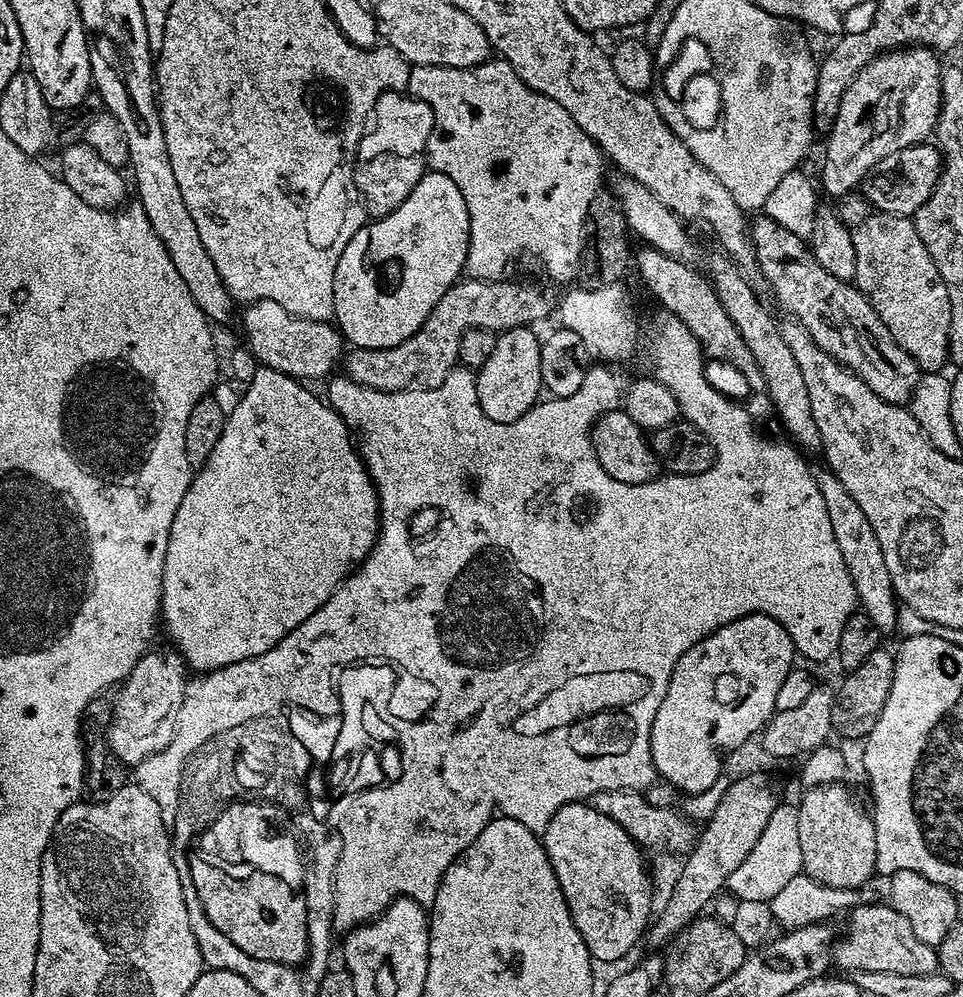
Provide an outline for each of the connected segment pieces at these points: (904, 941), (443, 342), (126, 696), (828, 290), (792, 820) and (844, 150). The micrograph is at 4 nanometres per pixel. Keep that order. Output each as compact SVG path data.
M888 902L858 905L847 913L848 929L844 937L837 939L834 944L835 967L845 968L845 973L853 974L860 971L897 971L898 974L930 975L938 968L938 952L935 947L927 945L914 934L910 922L892 908Z
M509 278L499 280L461 279L453 288L446 290L442 298L430 310L426 322L406 342L389 348L353 347L343 357L342 372L356 384L370 390L405 392L406 390L430 390L446 382L446 374L457 367L459 343L471 328L484 328L499 334L511 328L536 326L554 308L554 300L532 284L515 284Z
M175 651L145 652L119 685L116 700L111 701L112 720L108 723L108 745L126 766L141 764L146 758L166 750L178 726L178 710L190 679L189 669Z
M766 214L756 218L750 224L756 268L768 279L777 302L792 315L789 317L802 325L826 354L866 382L878 398L891 404L907 405L916 384L922 379L922 370L914 358L894 342L890 330L886 330L886 322L882 322L872 303L860 293L855 283L839 280L834 274L822 270L805 237L786 230L784 223L772 220Z
M778 806L762 830L762 838L754 842L754 850L746 854L746 860L738 870L734 870L728 879L727 889L736 896L735 899L770 902L786 882L802 872L802 846L798 846L798 814L796 808Z
M923 46L893 48L884 52L862 68L858 78L842 94L838 114L831 121L832 133L828 136L828 145L824 148L824 165L820 168L820 184L832 195L832 198L845 195L857 186L863 185L873 168L878 166L890 154L906 150L906 146L923 144L936 131L942 102L942 63L935 51Z

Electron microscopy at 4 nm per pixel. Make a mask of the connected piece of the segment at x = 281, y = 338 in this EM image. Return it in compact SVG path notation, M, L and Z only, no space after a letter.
M253 300L245 308L246 347L261 365L295 376L301 382L312 382L308 380L327 377L333 371L331 368L341 363L346 341L331 323L291 316L278 302L269 300Z

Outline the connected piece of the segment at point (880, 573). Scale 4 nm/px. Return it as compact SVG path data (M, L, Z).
M826 466L818 467L813 471L813 476L818 483L818 490L822 493L822 500L826 505L826 514L829 515L831 527L833 527L834 540L841 551L842 560L846 570L850 573L850 580L854 583L857 603L861 611L867 614L875 628L882 634L888 634L897 629L899 623L899 605L896 593L892 588L890 572L886 567L886 560L882 555L882 548L870 522L866 522L866 516L859 509L858 502L851 497L842 480L833 474Z

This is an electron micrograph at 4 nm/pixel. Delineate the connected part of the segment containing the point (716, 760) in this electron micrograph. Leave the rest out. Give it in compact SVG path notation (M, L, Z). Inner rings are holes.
M762 612L738 618L690 646L678 658L666 686L666 698L662 698L658 714L654 714L652 761L659 779L685 794L710 790L725 771L724 755L742 747L752 735L753 739L777 711L778 690L794 667L792 659L797 656L790 634L777 620Z

